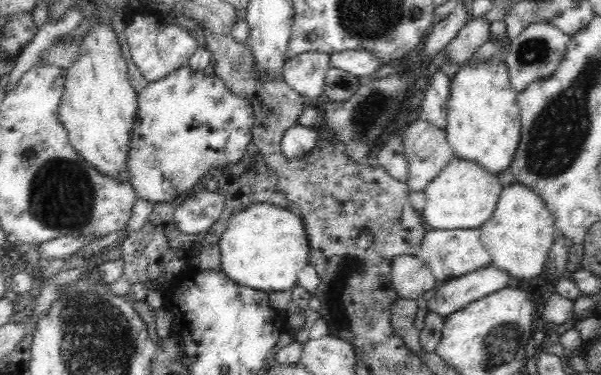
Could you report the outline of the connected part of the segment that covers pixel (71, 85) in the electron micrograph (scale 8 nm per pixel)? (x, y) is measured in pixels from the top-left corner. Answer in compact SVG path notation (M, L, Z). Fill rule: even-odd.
M97 24L87 30L82 39L80 56L64 71L65 89L58 108L58 119L66 127L72 149L79 153L83 161L107 179L129 183L128 156L139 109L139 91L129 82L116 32L105 24Z

